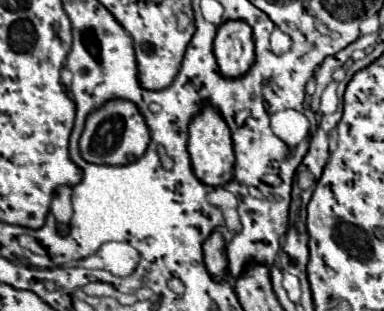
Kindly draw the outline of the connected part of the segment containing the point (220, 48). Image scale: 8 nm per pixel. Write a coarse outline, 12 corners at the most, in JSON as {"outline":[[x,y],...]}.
{"outline":[[224,22],[214,56],[224,78],[254,64],[252,30]]}

